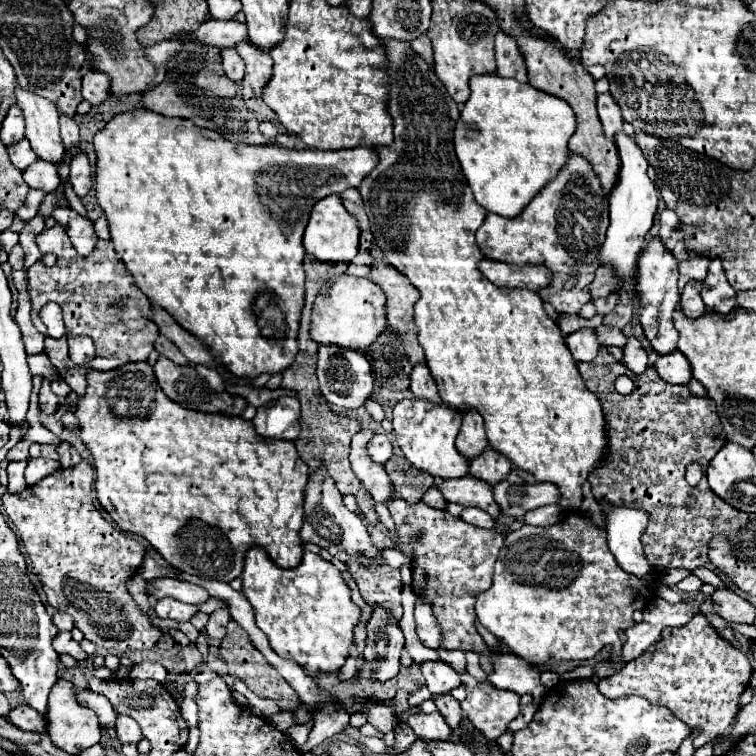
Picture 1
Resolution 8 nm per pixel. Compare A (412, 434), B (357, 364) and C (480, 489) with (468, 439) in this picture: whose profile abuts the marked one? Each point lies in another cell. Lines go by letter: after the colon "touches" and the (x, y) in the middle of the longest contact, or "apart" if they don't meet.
A: touches (456, 438)
B: apart
C: apart

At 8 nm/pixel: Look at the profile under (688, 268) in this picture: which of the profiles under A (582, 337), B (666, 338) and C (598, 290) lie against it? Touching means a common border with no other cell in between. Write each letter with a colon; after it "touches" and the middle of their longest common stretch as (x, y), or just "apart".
A: apart
B: touches (678, 277)
C: apart

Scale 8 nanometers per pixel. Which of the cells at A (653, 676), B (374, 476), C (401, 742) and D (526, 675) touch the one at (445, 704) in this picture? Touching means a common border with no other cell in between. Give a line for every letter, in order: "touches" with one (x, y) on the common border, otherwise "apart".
A: apart
B: apart
C: apart
D: apart

